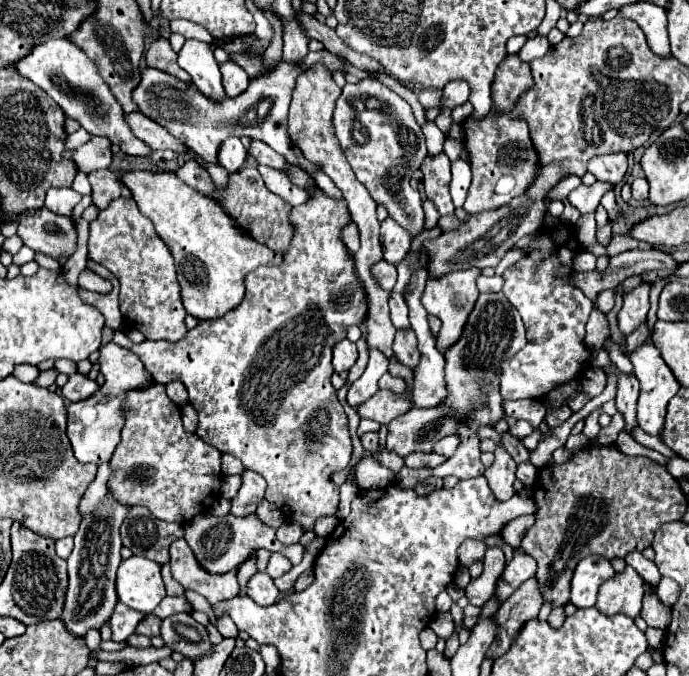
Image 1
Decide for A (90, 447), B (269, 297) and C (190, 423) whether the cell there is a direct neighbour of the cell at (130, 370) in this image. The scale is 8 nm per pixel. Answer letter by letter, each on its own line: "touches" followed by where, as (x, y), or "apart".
A: touches (115, 395)
B: touches (134, 353)
C: apart

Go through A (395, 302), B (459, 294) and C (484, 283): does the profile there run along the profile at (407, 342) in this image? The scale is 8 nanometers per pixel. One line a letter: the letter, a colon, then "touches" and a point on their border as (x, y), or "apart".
A: touches (404, 330)
B: apart
C: apart

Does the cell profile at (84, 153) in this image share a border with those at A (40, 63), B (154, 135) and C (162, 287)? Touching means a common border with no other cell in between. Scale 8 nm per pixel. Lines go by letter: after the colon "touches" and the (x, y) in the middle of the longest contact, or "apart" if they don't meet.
A: touches (104, 137)
B: apart
C: apart

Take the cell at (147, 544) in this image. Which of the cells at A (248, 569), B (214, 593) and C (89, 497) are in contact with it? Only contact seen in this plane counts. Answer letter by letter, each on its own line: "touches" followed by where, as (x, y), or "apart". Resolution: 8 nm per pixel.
A: apart
B: touches (170, 546)
C: apart

